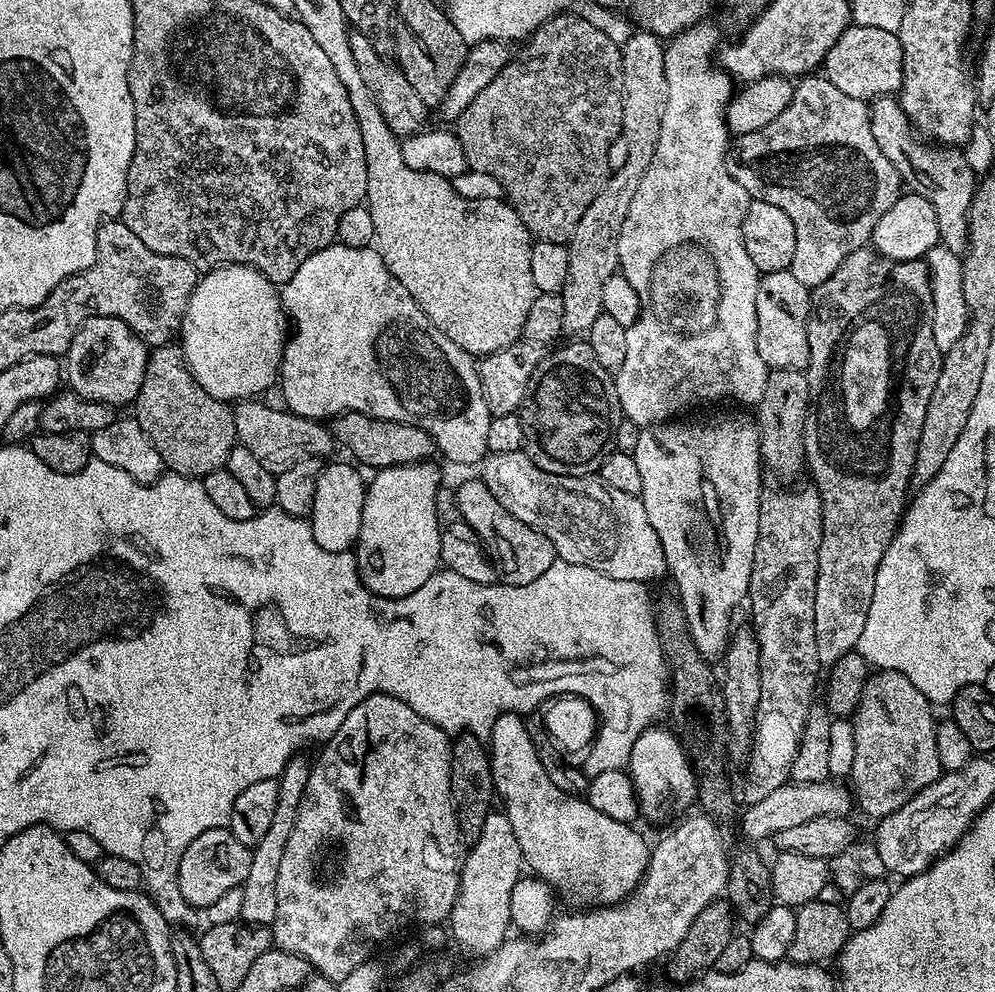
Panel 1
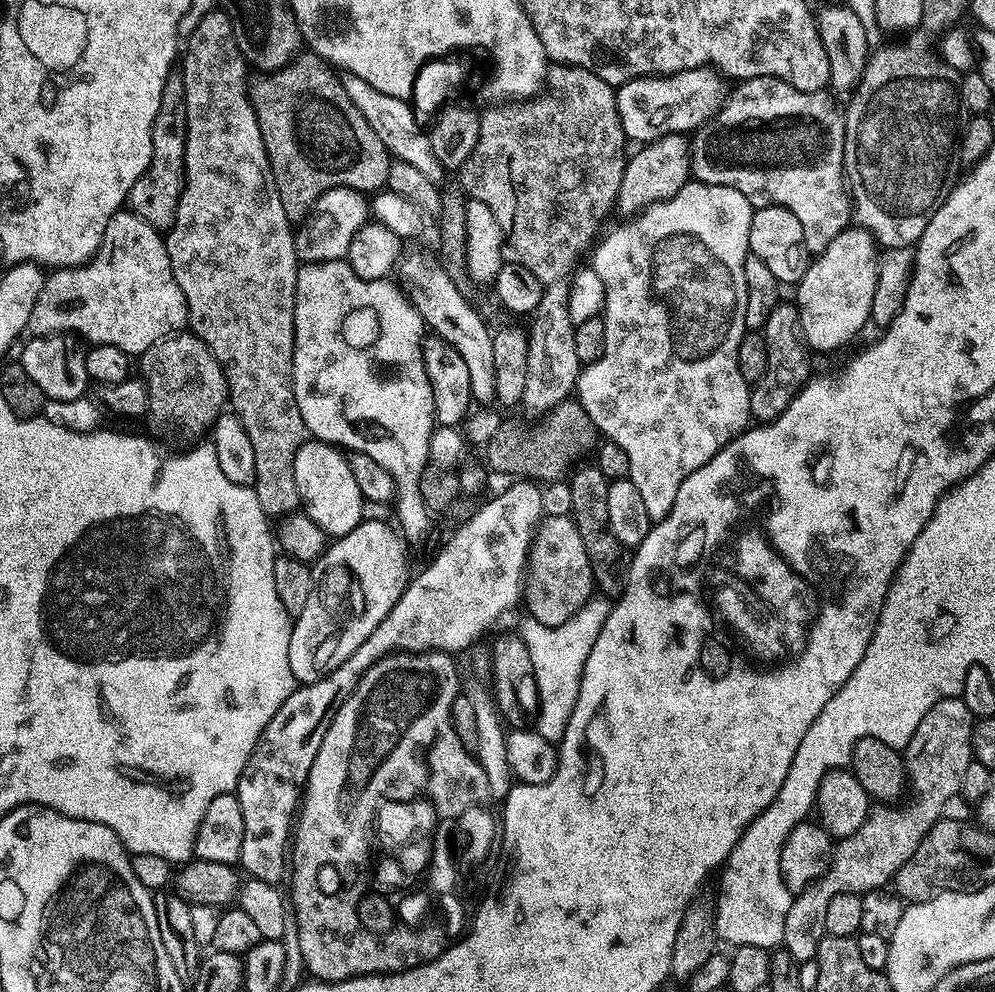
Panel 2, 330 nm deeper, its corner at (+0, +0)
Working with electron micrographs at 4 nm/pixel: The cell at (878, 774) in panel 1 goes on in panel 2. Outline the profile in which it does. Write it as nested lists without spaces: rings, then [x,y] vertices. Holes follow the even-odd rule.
[[[947,696],[942,702],[938,702],[930,709],[926,714],[926,718],[922,718],[922,722],[918,722],[918,730],[914,730],[914,734],[910,738],[910,742],[902,749],[902,755],[904,757],[904,768],[908,771],[908,782],[910,785],[910,792],[913,792],[916,797],[906,808],[900,808],[901,806],[876,806],[871,809],[865,822],[862,826],[855,830],[854,834],[850,834],[849,837],[841,839],[839,843],[833,847],[832,850],[832,864],[826,870],[826,874],[821,880],[816,880],[811,884],[804,892],[797,892],[792,897],[792,905],[790,910],[786,910],[786,922],[784,923],[784,938],[782,941],[783,951],[788,952],[792,956],[793,960],[797,962],[803,962],[805,960],[815,960],[816,951],[818,946],[822,942],[822,938],[826,935],[826,906],[830,906],[830,898],[834,898],[834,894],[846,894],[847,892],[855,892],[857,894],[863,894],[865,892],[878,892],[887,889],[889,885],[893,883],[898,874],[898,870],[902,870],[902,866],[906,866],[906,862],[910,858],[910,854],[914,854],[914,850],[918,850],[918,846],[922,842],[922,838],[926,838],[928,831],[933,828],[936,821],[941,819],[945,815],[944,807],[951,802],[952,799],[957,799],[960,796],[960,787],[962,786],[962,778],[966,775],[966,766],[972,764],[972,726],[974,723],[974,717],[970,714],[970,710],[966,706],[966,702],[961,700],[959,696]]]

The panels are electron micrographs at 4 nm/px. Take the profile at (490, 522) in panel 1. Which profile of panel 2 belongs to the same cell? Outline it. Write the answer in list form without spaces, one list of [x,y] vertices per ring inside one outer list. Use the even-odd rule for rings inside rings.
[[[545,515],[533,537],[532,550],[527,562],[526,585],[522,593],[523,603],[528,603],[527,615],[542,626],[557,628],[562,626],[587,600],[593,599],[594,581],[592,563],[582,546],[582,537],[571,515]]]

